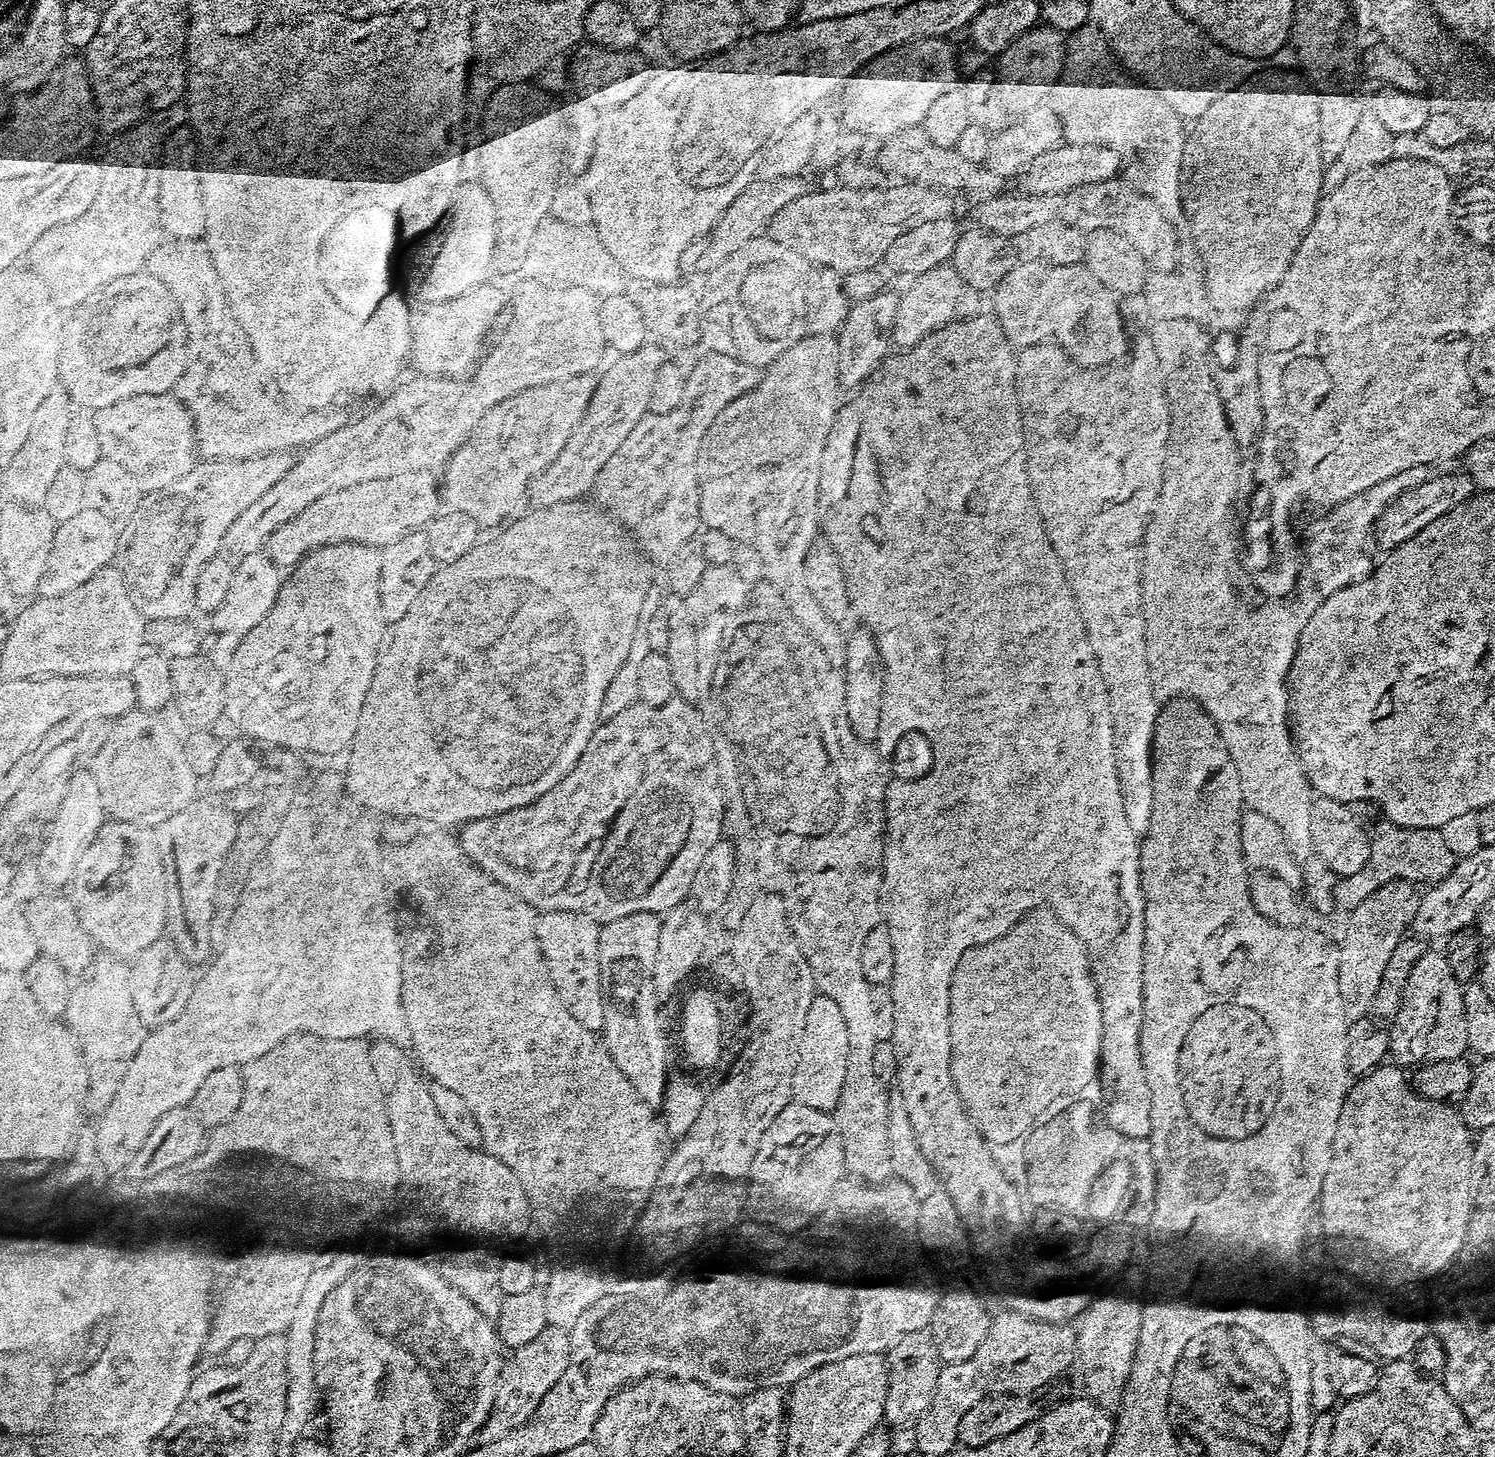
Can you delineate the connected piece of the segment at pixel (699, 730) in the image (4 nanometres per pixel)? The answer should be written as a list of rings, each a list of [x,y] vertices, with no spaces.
[[[675,698],[662,706],[637,702],[622,710],[622,714],[609,715],[594,730],[590,742],[586,742],[586,750],[582,750],[582,758],[574,766],[574,770],[570,770],[570,774],[566,774],[566,778],[562,778],[558,786],[526,806],[506,810],[497,816],[471,820],[469,824],[463,825],[459,829],[458,839],[466,858],[470,858],[470,862],[474,862],[474,866],[481,868],[487,876],[494,878],[498,886],[506,886],[510,894],[518,894],[522,902],[526,902],[540,914],[570,910],[574,914],[586,914],[599,920],[601,925],[606,925],[611,920],[626,918],[626,914],[667,914],[672,909],[681,907],[689,899],[698,866],[702,866],[714,842],[722,839],[724,830],[724,779],[720,776],[713,733],[708,733],[708,724],[696,706],[695,703]]]

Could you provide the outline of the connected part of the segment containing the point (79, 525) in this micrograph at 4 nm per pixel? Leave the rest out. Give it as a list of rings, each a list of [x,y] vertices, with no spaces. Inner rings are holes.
[[[91,506],[75,518],[63,521],[56,528],[54,550],[50,550],[50,566],[44,576],[43,591],[49,597],[77,592],[86,582],[90,582],[100,572],[109,567],[108,564],[118,556],[118,526],[110,522],[110,518],[95,512]]]

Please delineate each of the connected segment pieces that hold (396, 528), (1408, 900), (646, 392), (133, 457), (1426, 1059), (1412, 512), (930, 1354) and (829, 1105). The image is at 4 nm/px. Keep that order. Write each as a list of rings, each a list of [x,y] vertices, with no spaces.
[[[427,472],[402,474],[402,478],[385,478],[383,482],[362,482],[359,486],[336,490],[334,494],[318,498],[318,502],[302,510],[298,518],[292,518],[290,522],[286,522],[286,526],[280,526],[265,542],[262,552],[269,565],[277,564],[278,567],[284,568],[283,570],[291,570],[298,562],[302,562],[304,556],[309,556],[314,550],[332,547],[335,544],[361,544],[367,548],[383,550],[394,542],[427,529],[428,525],[441,515],[440,504],[442,505],[442,492],[438,487],[437,477]]]
[[[1391,880],[1386,886],[1374,890],[1366,902],[1358,902],[1358,906],[1351,909],[1348,929],[1344,932],[1344,941],[1339,941],[1340,950],[1340,989],[1343,992],[1345,1004],[1348,1006],[1349,1017],[1359,1018],[1367,1016],[1373,1011],[1376,995],[1382,986],[1382,978],[1386,974],[1386,966],[1390,966],[1390,958],[1400,940],[1405,939],[1406,933],[1412,927],[1412,919],[1420,905],[1421,893],[1417,885],[1406,880]]]
[[[645,346],[625,356],[616,356],[613,364],[607,365],[608,373],[599,377],[583,422],[562,448],[562,454],[558,454],[558,458],[533,481],[530,500],[536,503],[533,505],[537,509],[585,499],[594,489],[598,470],[602,470],[606,461],[618,451],[618,446],[626,442],[630,430],[638,426],[641,418],[649,415],[650,386],[665,363],[663,354],[659,352],[661,349],[652,347],[656,346]]]
[[[171,395],[122,398],[114,402],[114,406],[95,413],[94,419],[98,426],[98,436],[102,441],[104,459],[118,462],[118,466],[125,468],[129,474],[134,474],[145,493],[163,494],[178,482],[182,482],[182,478],[189,476],[197,467],[196,428],[184,405]]]
[[[1429,951],[1412,971],[1404,1001],[1391,1021],[1391,1055],[1397,1056],[1395,1059],[1404,1066],[1419,1066],[1464,1056],[1469,1051],[1467,1026],[1464,988],[1462,981],[1456,977],[1451,959],[1445,953],[1443,956],[1440,952]]]
[[[1464,470],[1450,472],[1446,476],[1433,475],[1432,479],[1422,482],[1422,486],[1406,490],[1406,494],[1394,498],[1394,502],[1390,502],[1390,506],[1386,506],[1386,510],[1380,516],[1380,521],[1376,523],[1375,531],[1380,532],[1381,546],[1384,547],[1384,550],[1391,550],[1410,542],[1410,538],[1414,538],[1422,530],[1426,530],[1426,526],[1430,526],[1430,522],[1450,514],[1450,510],[1471,500],[1473,496],[1477,495],[1477,492],[1475,482]]]
[[[927,1331],[915,1332],[899,1340],[887,1353],[886,1359],[888,1362],[888,1394],[884,1407],[884,1420],[916,1422],[930,1410],[936,1388],[939,1386],[942,1361],[936,1349],[936,1343]]]
[[[818,994],[810,1006],[810,1015],[806,1018],[806,1038],[802,1038],[802,1054],[796,1075],[795,1099],[806,1106],[814,1106],[814,1110],[832,1112],[839,1109],[840,1099],[847,1078],[848,1062],[853,1059],[850,1046],[850,1030],[846,1018],[842,1014],[842,1006],[834,1002],[834,998]]]

